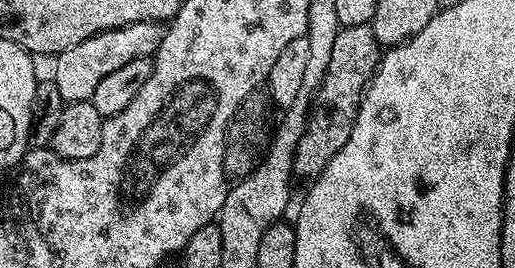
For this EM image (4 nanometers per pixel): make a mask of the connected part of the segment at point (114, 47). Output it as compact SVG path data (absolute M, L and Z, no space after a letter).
M128 23L117 29L107 29L95 33L93 37L87 37L87 41L79 41L79 45L71 45L62 55L56 56L51 81L59 89L59 97L63 97L66 103L78 103L84 99L92 100L95 88L103 77L115 73L130 61L147 59L157 54L161 39L165 35L165 27L159 23Z

